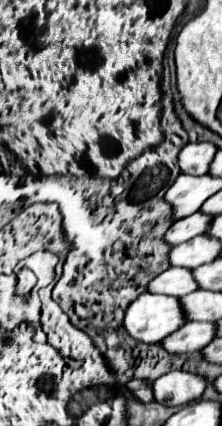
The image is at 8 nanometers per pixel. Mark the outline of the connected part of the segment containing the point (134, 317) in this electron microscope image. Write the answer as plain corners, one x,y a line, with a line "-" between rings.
142,294
128,304
122,324
134,340
154,344
184,322
178,310
178,298

